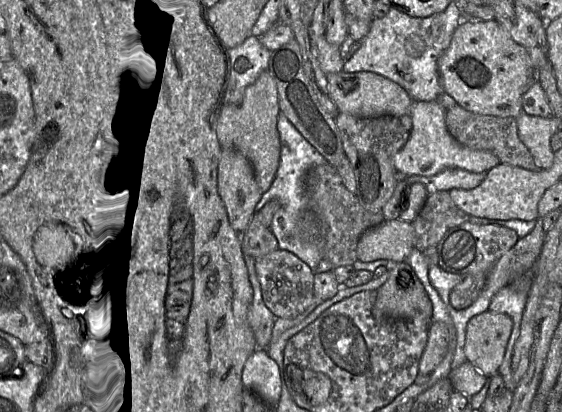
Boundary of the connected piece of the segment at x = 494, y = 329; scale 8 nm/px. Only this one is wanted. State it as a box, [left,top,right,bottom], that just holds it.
[465,311,512,378]

